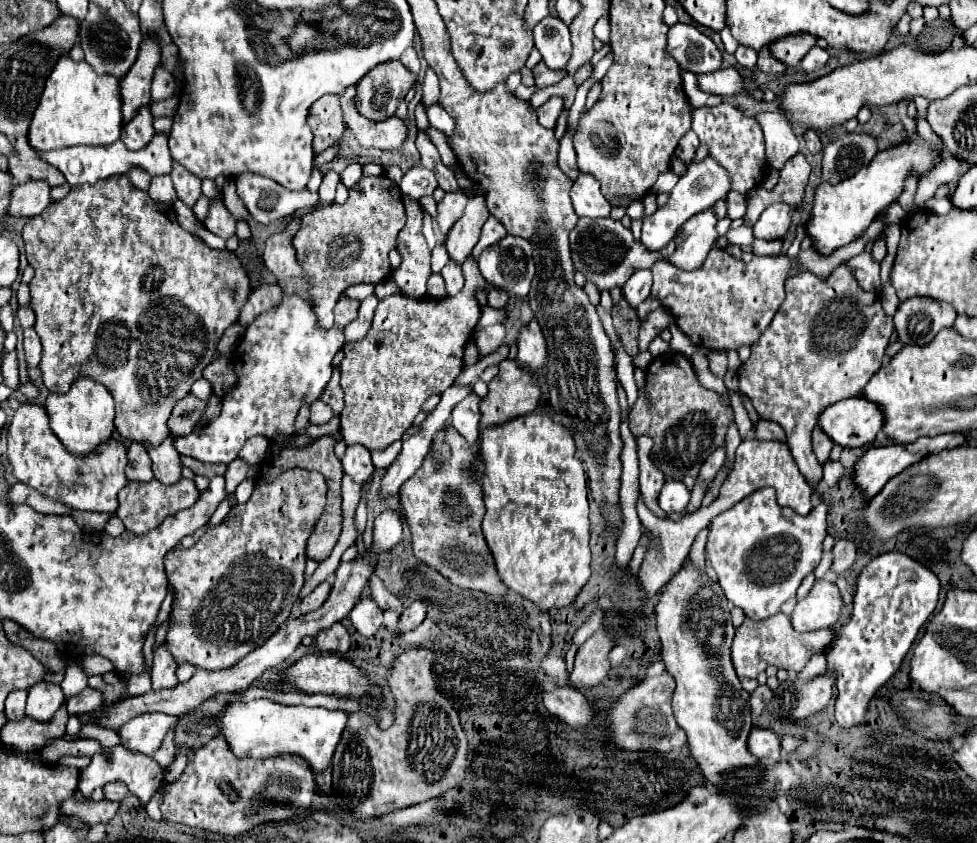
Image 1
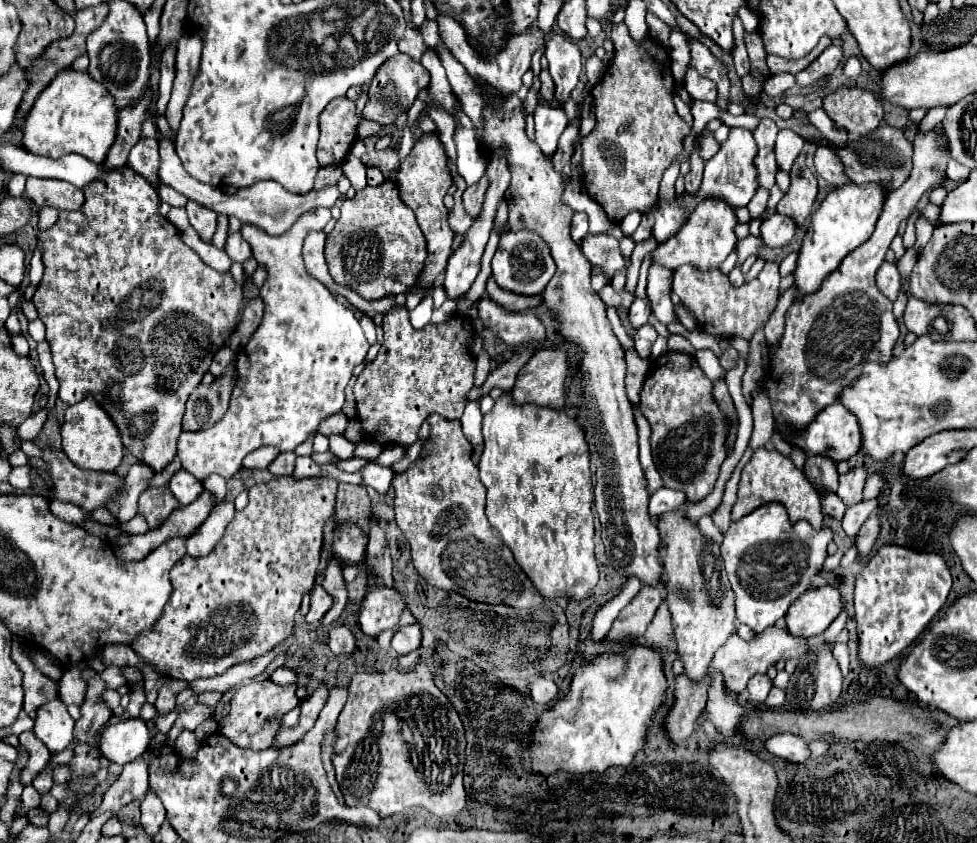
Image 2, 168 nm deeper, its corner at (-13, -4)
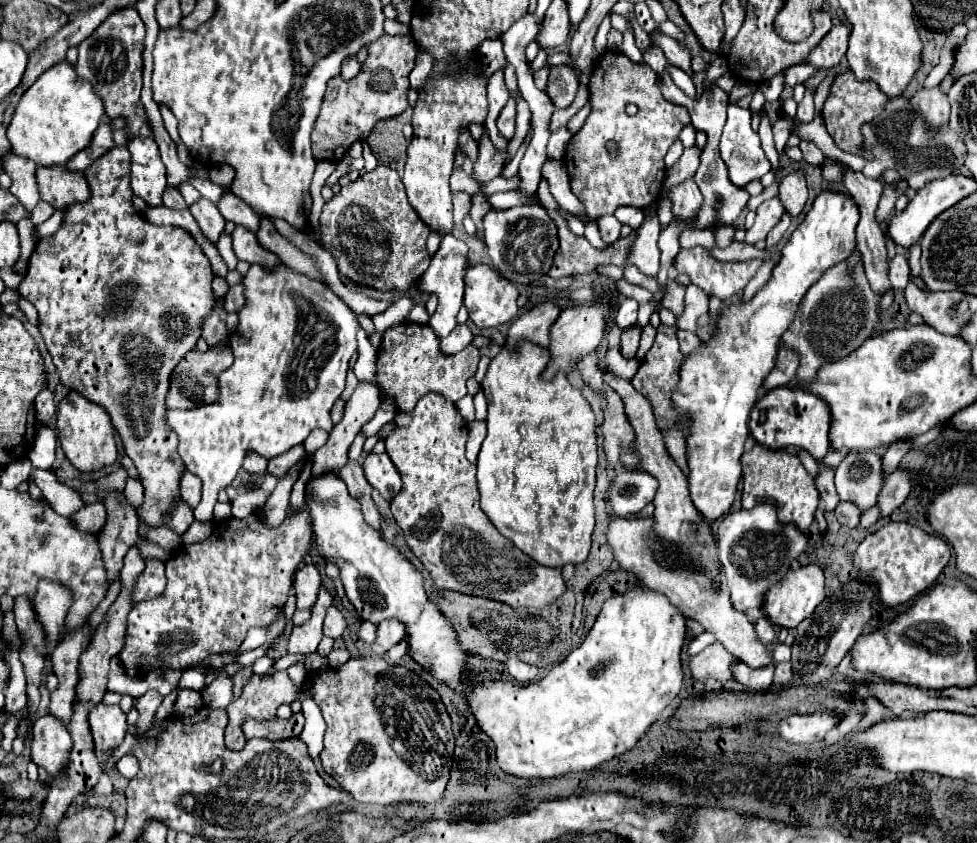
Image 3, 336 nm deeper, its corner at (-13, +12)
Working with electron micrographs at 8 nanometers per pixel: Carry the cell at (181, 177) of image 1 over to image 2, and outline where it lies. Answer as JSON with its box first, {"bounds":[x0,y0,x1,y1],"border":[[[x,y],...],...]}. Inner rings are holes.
{"bounds":[187,200,217,242],"border":[[[191,200],[187,202],[187,216],[195,232],[203,242],[211,242],[215,228],[217,228],[217,214],[209,212],[209,208],[201,208],[201,204],[193,204]]]}

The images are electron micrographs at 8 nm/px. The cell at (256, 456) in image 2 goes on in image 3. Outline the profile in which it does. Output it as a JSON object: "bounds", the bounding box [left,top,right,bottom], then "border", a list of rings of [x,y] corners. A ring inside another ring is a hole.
{"bounds":[243,452,267,480],"border":[[[247,452],[243,461],[243,468],[253,476],[261,476],[264,480],[267,468],[267,458],[257,452]]]}

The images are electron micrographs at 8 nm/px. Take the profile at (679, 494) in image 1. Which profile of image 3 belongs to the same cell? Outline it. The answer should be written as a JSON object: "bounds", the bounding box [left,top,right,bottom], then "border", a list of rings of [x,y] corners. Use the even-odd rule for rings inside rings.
{"bounds":[607,472,657,516],"border":[[[623,472],[609,488],[607,500],[615,514],[627,516],[641,512],[653,500],[655,492],[657,480],[653,480],[647,472]]]}

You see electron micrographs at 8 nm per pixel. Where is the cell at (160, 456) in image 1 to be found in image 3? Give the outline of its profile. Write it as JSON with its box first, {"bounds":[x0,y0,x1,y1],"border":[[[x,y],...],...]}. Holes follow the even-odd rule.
{"bounds":[179,470,201,508],"border":[[[189,470],[183,472],[179,490],[181,490],[181,498],[183,498],[191,508],[195,508],[195,506],[199,504],[199,500],[201,500],[201,478],[193,476]]]}

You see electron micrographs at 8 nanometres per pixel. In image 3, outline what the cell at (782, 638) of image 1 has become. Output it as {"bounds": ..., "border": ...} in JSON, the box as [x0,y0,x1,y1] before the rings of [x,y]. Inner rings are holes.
{"bounds":[689,642,739,684],"border":[[[719,642],[709,644],[703,652],[693,656],[693,660],[689,662],[691,676],[693,676],[693,680],[697,680],[701,684],[707,684],[707,680],[725,684],[727,680],[731,680],[733,664],[737,664],[737,660],[739,658],[725,652],[723,644],[719,644]]]}

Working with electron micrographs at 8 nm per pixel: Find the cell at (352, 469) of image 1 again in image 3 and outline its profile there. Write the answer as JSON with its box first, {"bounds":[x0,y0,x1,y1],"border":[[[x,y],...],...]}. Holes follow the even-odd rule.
{"bounds":[363,452,401,500],"border":[[[371,452],[363,462],[363,470],[369,484],[377,488],[385,500],[391,500],[401,490],[401,476],[385,452]]]}

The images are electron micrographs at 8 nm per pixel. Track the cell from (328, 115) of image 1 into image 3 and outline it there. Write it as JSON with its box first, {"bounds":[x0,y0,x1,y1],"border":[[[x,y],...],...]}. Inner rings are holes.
{"bounds":[311,34,417,162],"border":[[[383,34],[381,40],[369,44],[367,50],[369,56],[353,80],[345,82],[341,76],[335,76],[327,84],[323,106],[311,132],[313,156],[317,160],[335,162],[335,154],[345,152],[355,140],[367,138],[377,120],[397,116],[407,108],[409,74],[417,56],[415,40],[411,36]]]}

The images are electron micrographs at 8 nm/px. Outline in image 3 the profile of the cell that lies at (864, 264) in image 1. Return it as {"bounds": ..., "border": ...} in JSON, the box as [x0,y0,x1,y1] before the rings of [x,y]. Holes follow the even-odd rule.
{"bounds":[889,254,909,290],"border":[[[897,254],[891,262],[889,262],[889,280],[891,286],[897,290],[903,290],[909,282],[909,264],[905,260],[905,256]]]}

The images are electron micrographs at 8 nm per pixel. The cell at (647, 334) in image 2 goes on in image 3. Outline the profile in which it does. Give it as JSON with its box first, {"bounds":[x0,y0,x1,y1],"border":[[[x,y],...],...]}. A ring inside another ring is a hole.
{"bounds":[621,324,641,358],"border":[[[635,324],[635,328],[627,328],[621,334],[621,352],[627,358],[635,358],[635,352],[639,348],[639,338],[641,338],[641,328]]]}

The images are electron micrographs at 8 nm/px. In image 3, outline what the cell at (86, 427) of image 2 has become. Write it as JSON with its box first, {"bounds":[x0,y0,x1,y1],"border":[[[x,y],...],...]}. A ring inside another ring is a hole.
{"bounds":[57,392,119,472],"border":[[[69,392],[59,402],[57,430],[59,430],[59,440],[65,450],[65,456],[81,472],[97,472],[101,468],[115,464],[115,460],[119,458],[115,428],[113,428],[113,422],[109,420],[109,414],[101,406],[85,400],[85,396],[81,396],[79,392]]]}

